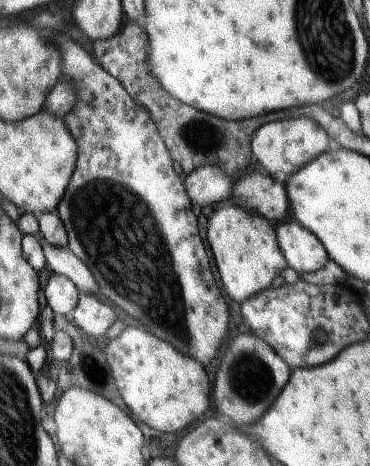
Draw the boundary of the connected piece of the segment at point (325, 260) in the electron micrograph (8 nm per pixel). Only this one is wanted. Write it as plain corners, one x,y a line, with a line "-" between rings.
291,219
279,223
277,235
289,266
301,277
305,272
315,273
329,264
328,251
324,250
321,239
298,221

